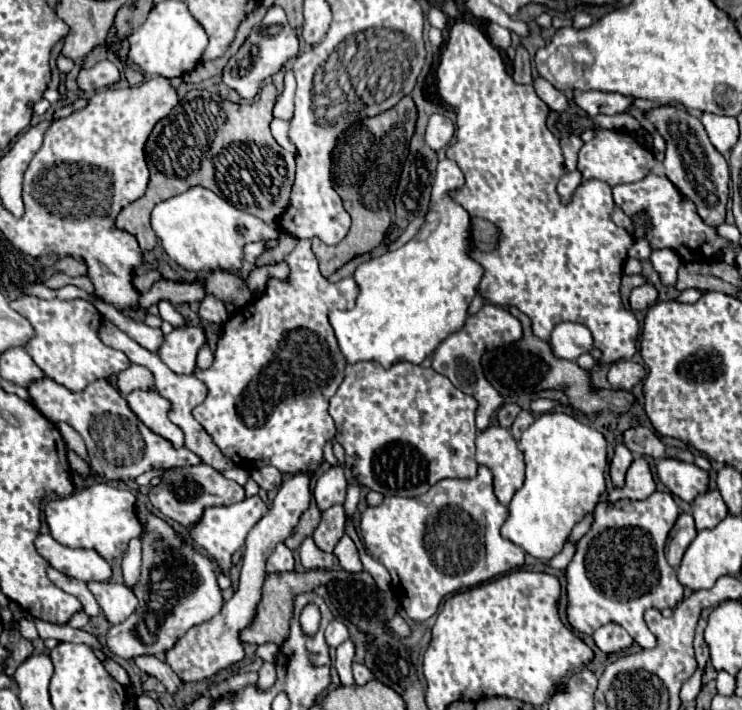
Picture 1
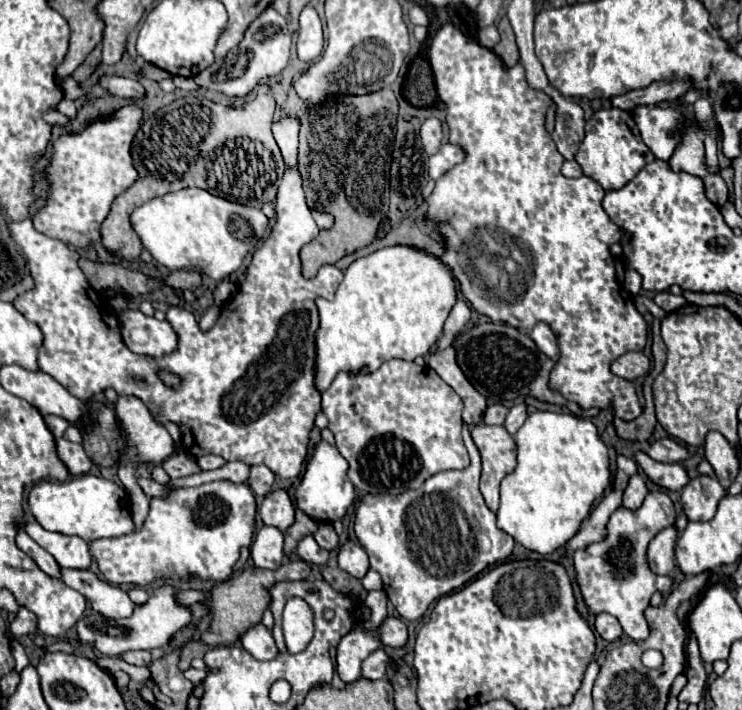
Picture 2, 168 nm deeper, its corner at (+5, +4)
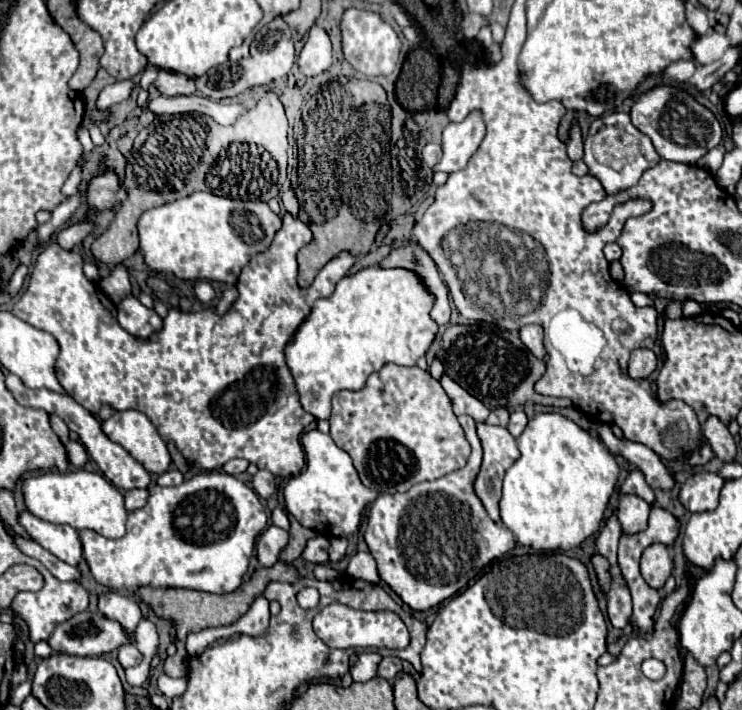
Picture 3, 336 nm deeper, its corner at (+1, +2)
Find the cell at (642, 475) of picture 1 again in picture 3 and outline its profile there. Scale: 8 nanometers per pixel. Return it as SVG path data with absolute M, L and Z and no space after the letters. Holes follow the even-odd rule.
M627 494L619 500L617 520L621 524L621 530L625 534L635 534L647 528L647 516L649 516L649 504L643 502L643 498Z

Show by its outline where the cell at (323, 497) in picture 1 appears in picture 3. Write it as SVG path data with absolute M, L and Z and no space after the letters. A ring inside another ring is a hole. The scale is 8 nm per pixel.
M319 430L303 432L301 446L305 450L307 462L305 468L297 476L291 476L283 488L285 510L301 526L327 538L349 536L357 532L363 510L377 498L377 492L361 484L351 456L335 446L329 434L321 434Z

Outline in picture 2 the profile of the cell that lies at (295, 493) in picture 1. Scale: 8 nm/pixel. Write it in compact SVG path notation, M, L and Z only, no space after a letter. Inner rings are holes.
M277 488L275 492L267 494L259 510L261 510L261 522L265 526L275 526L281 532L285 532L295 520L295 506L285 488Z

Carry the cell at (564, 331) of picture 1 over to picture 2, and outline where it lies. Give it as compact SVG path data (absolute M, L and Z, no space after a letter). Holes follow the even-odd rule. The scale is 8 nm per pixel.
M543 322L535 324L535 328L531 330L529 336L535 340L537 348L543 354L547 354L549 358L557 360L557 356L559 356L559 342L557 342L557 334L551 330L549 324L543 324Z

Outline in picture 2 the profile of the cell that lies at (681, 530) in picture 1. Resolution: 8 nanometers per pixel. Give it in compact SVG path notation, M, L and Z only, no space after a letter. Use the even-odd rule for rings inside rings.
M667 526L665 530L661 530L649 544L647 556L649 556L649 564L651 570L655 574L669 574L675 568L675 542L677 542L677 528L675 526Z

